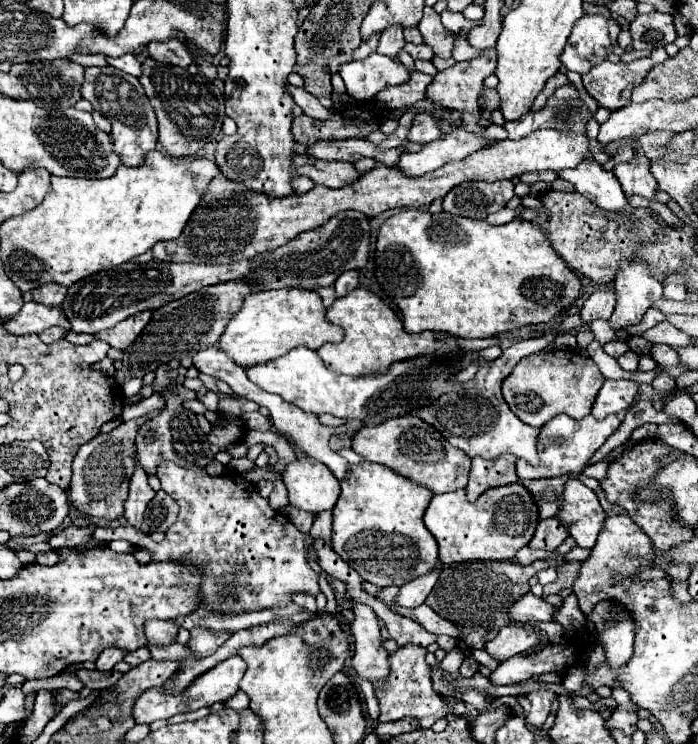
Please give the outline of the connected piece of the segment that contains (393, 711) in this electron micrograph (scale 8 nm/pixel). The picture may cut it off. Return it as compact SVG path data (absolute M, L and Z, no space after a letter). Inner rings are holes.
M405 644L397 652L389 654L389 676L375 682L375 696L381 706L379 722L397 722L403 718L415 718L421 728L431 728L439 718L445 718L449 708L445 700L431 686L431 670L425 662L427 648Z

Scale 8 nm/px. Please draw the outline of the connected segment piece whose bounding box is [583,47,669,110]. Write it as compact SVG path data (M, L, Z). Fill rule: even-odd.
M663 47L652 51L651 56L633 60L633 62L609 62L603 60L587 74L583 74L585 90L599 102L599 106L617 110L627 104L635 84L643 80L647 70L653 64L659 64L669 58Z

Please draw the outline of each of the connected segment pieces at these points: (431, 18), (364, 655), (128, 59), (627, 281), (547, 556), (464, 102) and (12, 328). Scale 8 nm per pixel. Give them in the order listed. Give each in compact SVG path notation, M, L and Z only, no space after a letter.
M427 6L423 10L423 18L419 22L419 30L423 34L425 44L429 44L433 48L435 56L441 56L441 58L449 58L451 56L453 38L455 36L445 30L445 26L439 20L439 14L433 8Z
M353 602L355 620L351 622L351 636L355 644L355 652L351 658L357 674L369 682L379 680L379 676L387 676L387 650L381 646L379 620L373 608Z
M125 54L125 56L119 56L119 58L111 58L111 56L105 56L107 62L127 74L133 74L133 76L139 76L141 74L141 64L139 60L133 56L133 54Z
M633 258L619 260L613 286L619 292L619 304L611 316L613 328L637 324L645 310L651 308L651 302L663 294L663 286L655 276L651 276L649 264Z
M525 546L525 548L521 548L521 550L515 554L515 558L513 558L513 562L515 562L515 564L521 564L521 566L527 566L527 564L531 564L531 562L535 562L535 560L553 560L553 562L557 562L557 560L559 560L559 552L557 552L557 550L553 550L553 552L543 552L543 550L533 550L533 548Z
M495 48L483 50L481 56L477 56L477 58L471 58L471 60L465 60L465 62L457 62L457 64L453 64L447 70L437 72L433 82L427 86L427 98L437 102L443 108L461 110L461 114L463 114L461 128L465 128L467 132L473 132L473 134L481 134L481 132L485 132L485 126L479 124L483 120L483 116L481 116L479 106L477 106L477 98L479 98L479 92L483 90L483 80L489 74L493 74L495 68L497 68L497 50Z
M35 300L25 302L15 318L1 320L1 324L11 334L41 334L51 326L67 328L67 320L59 306L43 306Z

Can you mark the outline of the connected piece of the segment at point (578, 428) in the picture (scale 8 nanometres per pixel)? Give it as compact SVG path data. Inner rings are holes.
M591 414L585 416L583 420L575 420L569 416L555 416L555 420L549 420L541 428L541 438L537 444L539 450L539 464L531 466L525 464L523 460L517 462L517 476L521 480L525 478L555 478L563 474L581 474L591 456L605 444L605 440L619 428L619 418L615 414L607 416L605 420L595 420Z

